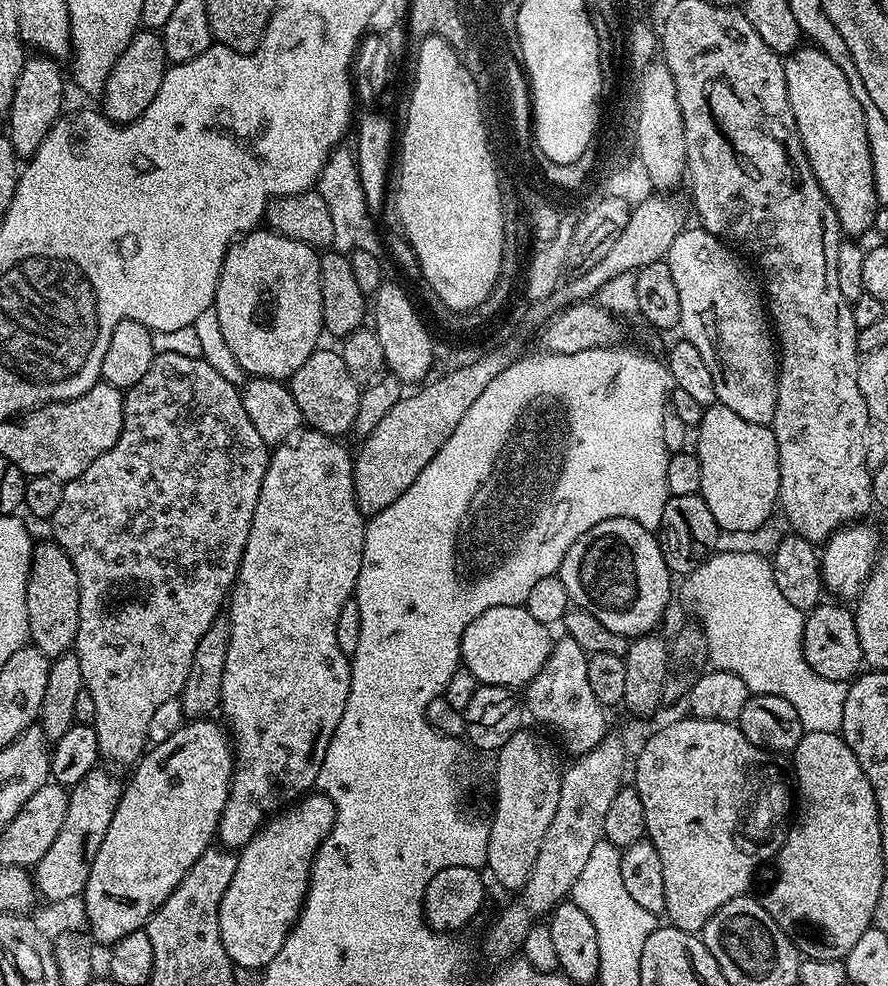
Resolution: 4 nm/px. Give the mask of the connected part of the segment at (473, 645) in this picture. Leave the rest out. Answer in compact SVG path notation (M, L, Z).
M519 604L494 606L478 614L478 618L474 618L470 626L466 626L460 643L460 658L463 667L468 668L470 674L474 674L474 678L480 684L493 684L513 690L523 689L542 670L546 658L552 653L554 636L548 632L551 632L549 625L538 622Z

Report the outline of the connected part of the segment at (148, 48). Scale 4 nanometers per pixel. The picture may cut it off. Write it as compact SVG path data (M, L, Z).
M138 30L130 42L130 46L126 46L126 50L122 50L118 62L114 64L114 70L110 70L110 78L106 78L106 86L102 93L102 101L104 100L102 111L104 115L113 120L115 124L134 123L144 113L146 106L150 106L150 102L154 102L154 94L158 94L158 86L162 86L162 78L168 67L169 62L166 59L166 50L162 46L160 32L156 30Z

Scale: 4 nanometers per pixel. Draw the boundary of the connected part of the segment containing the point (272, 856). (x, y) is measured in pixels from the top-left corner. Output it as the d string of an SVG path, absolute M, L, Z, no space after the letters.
M323 794L312 795L305 795L295 804L277 812L259 832L253 834L248 844L239 849L236 869L230 878L230 886L226 886L226 894L222 894L218 910L218 930L222 946L226 946L226 954L237 969L267 968L269 962L278 954L278 950L282 950L286 938L292 933L292 928L300 916L300 909L304 907L308 880L312 877L312 860L316 857L320 843L330 834L336 821L336 811L330 798Z

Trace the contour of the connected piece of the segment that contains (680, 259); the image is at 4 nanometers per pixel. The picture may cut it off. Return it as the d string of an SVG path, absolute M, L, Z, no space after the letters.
M688 226L678 234L678 238L674 238L666 262L670 266L670 274L674 274L674 286L678 286L679 331L684 331L681 332L683 339L689 340L698 354L702 354L714 377L717 401L734 410L734 414L746 418L746 422L771 425L774 406L778 402L778 345L766 311L765 297L757 281L755 284L751 274L744 269L745 261L725 241L705 228Z

